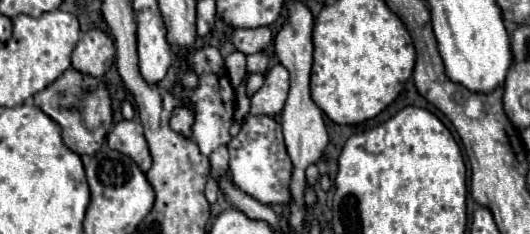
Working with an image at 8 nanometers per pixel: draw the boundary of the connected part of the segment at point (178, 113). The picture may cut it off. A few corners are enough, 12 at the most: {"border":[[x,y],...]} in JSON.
{"border":[[175,108],[171,126],[185,136],[191,136],[195,110]]}

